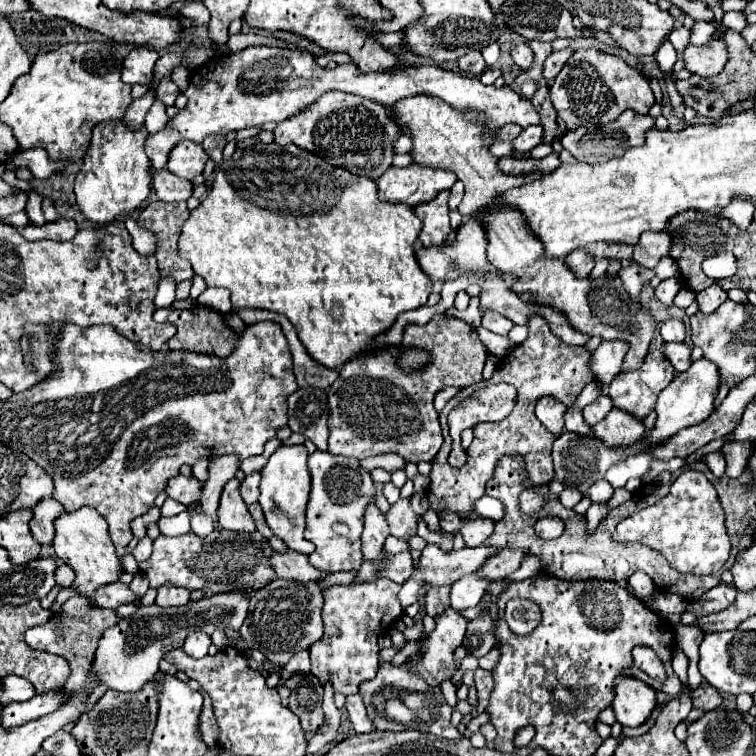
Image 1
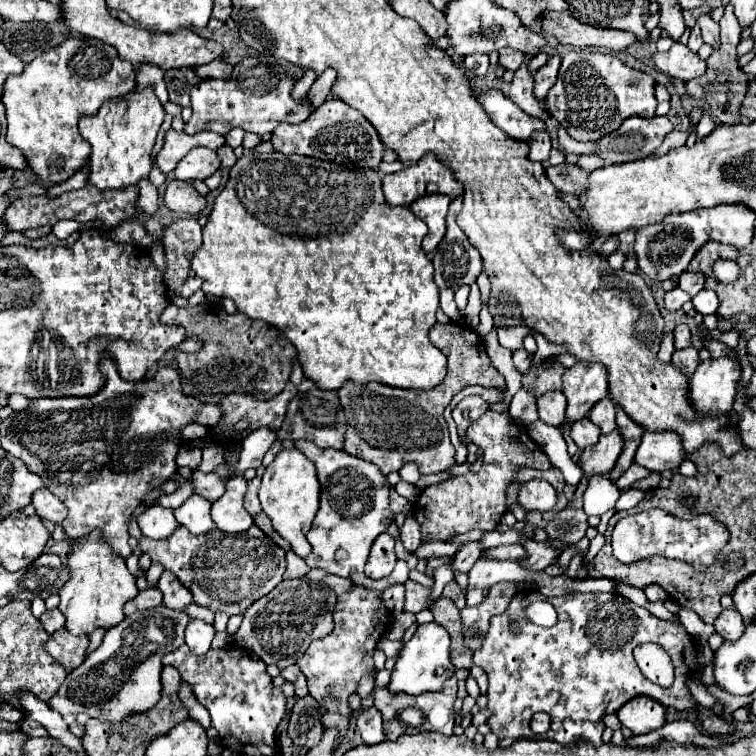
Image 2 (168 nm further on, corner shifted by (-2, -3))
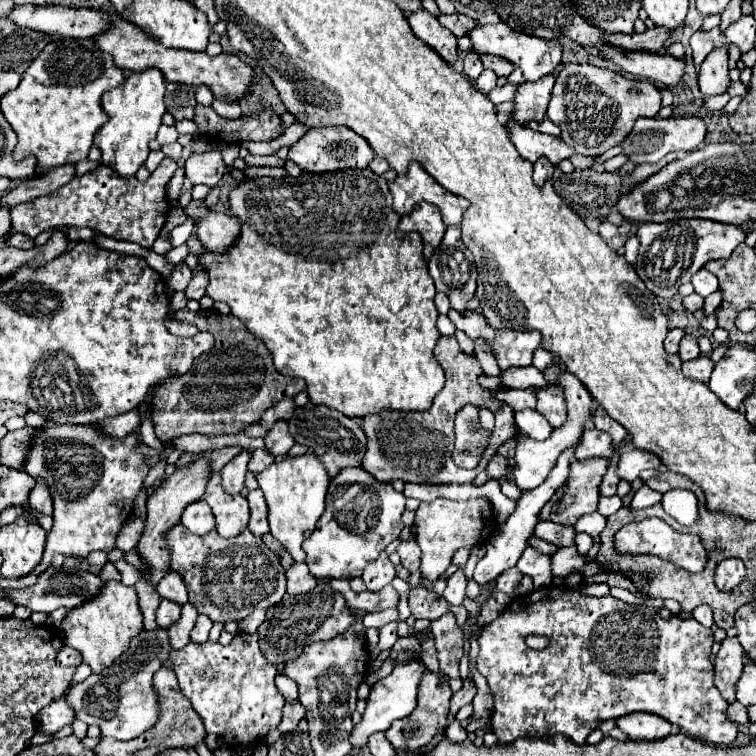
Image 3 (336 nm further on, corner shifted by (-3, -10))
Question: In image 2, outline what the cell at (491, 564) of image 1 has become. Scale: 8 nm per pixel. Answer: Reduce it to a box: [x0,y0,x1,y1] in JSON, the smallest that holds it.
[521,541,561,571]

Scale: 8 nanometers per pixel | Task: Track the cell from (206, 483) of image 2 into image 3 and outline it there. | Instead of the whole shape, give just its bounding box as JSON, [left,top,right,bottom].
[222,452,250,494]

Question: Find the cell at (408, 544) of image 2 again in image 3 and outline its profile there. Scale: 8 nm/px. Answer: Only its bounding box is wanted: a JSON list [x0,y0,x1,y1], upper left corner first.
[398,538,420,572]

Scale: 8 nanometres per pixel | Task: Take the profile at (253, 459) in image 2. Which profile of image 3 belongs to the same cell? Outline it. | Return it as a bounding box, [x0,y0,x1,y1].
[264,422,294,454]

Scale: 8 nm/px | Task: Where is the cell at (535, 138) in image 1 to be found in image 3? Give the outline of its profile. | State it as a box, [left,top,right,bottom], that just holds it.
[534,158,554,186]

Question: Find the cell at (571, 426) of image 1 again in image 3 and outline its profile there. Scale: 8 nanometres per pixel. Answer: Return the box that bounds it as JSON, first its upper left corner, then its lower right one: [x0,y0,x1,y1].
[574,428,612,460]

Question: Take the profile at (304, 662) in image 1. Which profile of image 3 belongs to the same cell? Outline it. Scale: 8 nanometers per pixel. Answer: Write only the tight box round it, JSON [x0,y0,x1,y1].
[278,700,306,732]

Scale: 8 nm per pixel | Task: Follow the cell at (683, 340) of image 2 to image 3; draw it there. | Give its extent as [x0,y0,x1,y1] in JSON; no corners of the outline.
[678,334,700,362]

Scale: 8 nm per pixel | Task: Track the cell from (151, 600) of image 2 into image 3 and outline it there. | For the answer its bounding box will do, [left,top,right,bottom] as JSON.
[156,600,180,628]

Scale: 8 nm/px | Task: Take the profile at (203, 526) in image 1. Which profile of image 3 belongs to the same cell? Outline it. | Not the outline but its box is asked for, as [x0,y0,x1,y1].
[180,500,215,536]

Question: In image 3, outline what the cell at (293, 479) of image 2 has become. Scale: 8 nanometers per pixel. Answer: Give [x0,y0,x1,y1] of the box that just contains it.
[256,454,330,562]

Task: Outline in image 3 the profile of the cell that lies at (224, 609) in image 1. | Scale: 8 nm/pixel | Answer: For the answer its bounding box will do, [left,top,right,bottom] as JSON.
[66,630,172,740]

